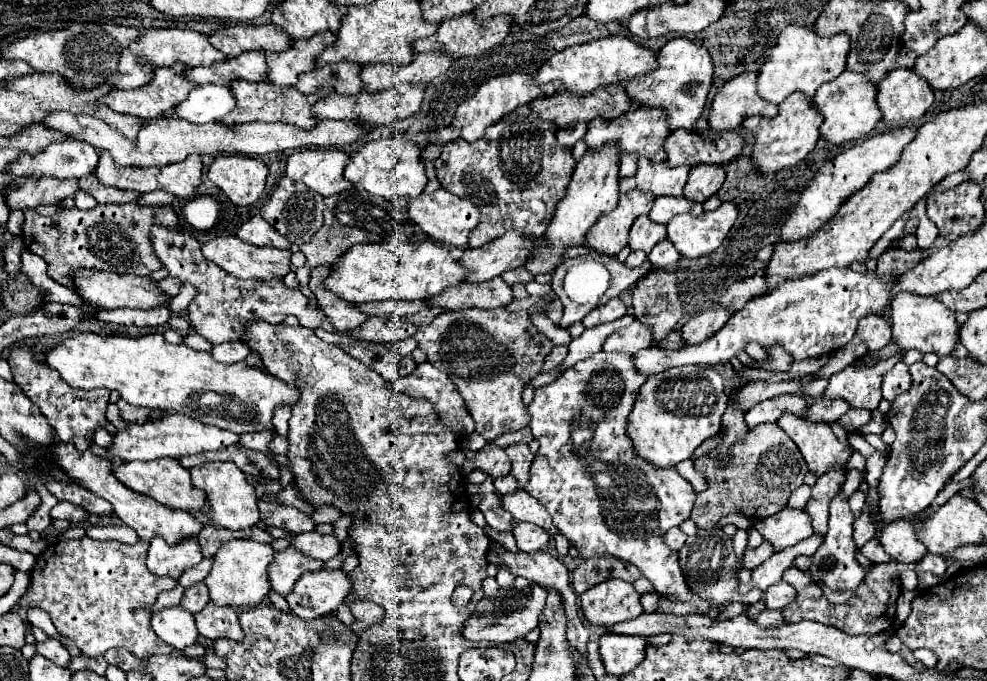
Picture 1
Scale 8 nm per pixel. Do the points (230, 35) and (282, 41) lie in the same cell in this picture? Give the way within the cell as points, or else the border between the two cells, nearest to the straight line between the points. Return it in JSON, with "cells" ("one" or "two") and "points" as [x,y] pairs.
{"cells":"one","points":[[255,34]]}

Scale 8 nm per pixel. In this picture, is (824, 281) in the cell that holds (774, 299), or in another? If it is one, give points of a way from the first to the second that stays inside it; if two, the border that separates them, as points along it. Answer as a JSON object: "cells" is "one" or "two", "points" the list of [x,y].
{"cells":"one","points":[[799,293]]}

